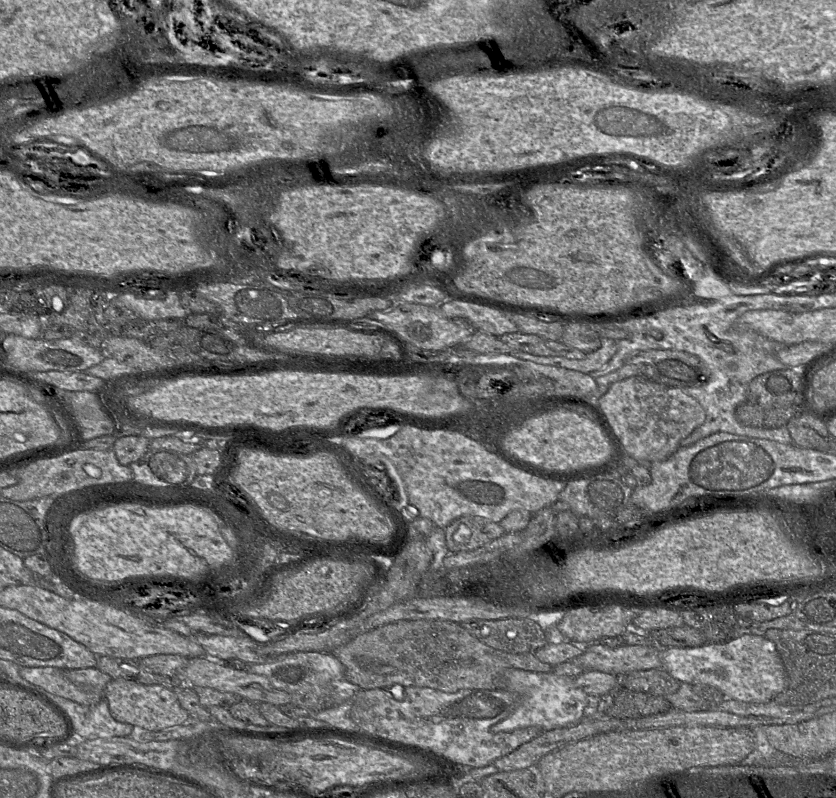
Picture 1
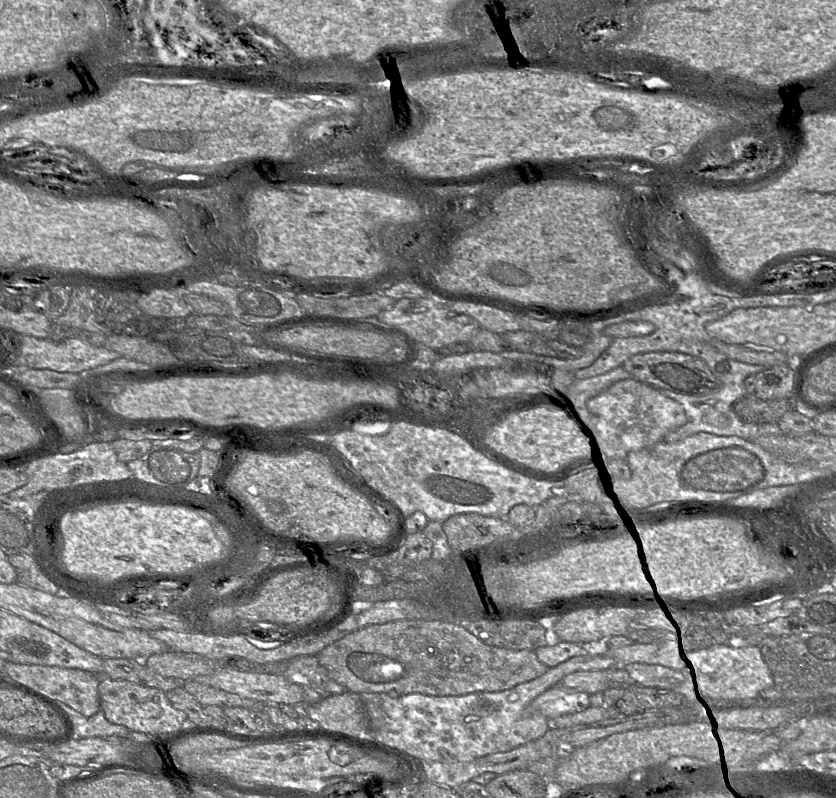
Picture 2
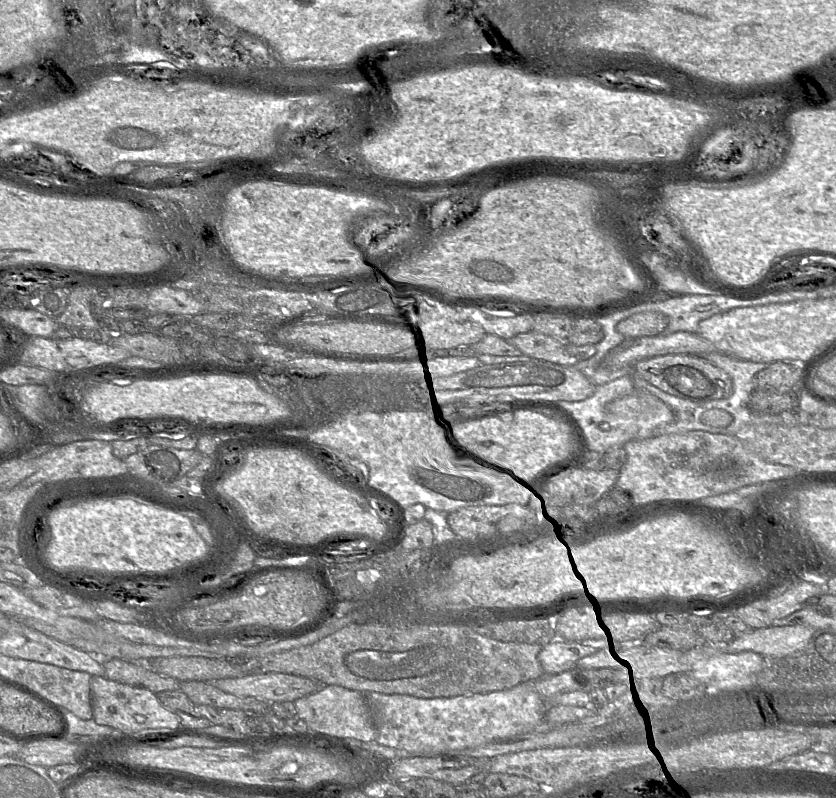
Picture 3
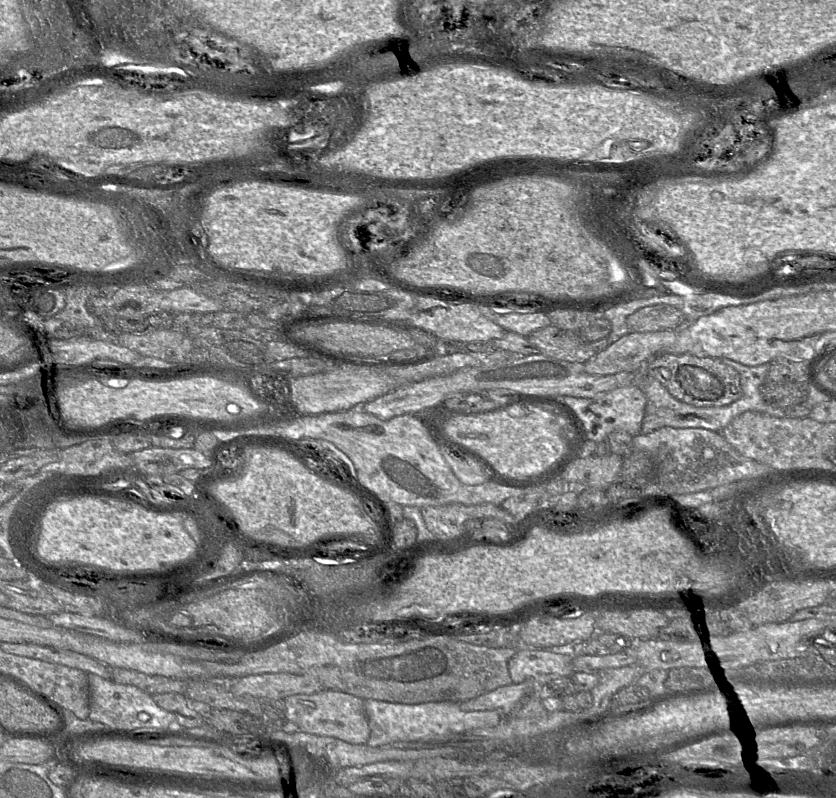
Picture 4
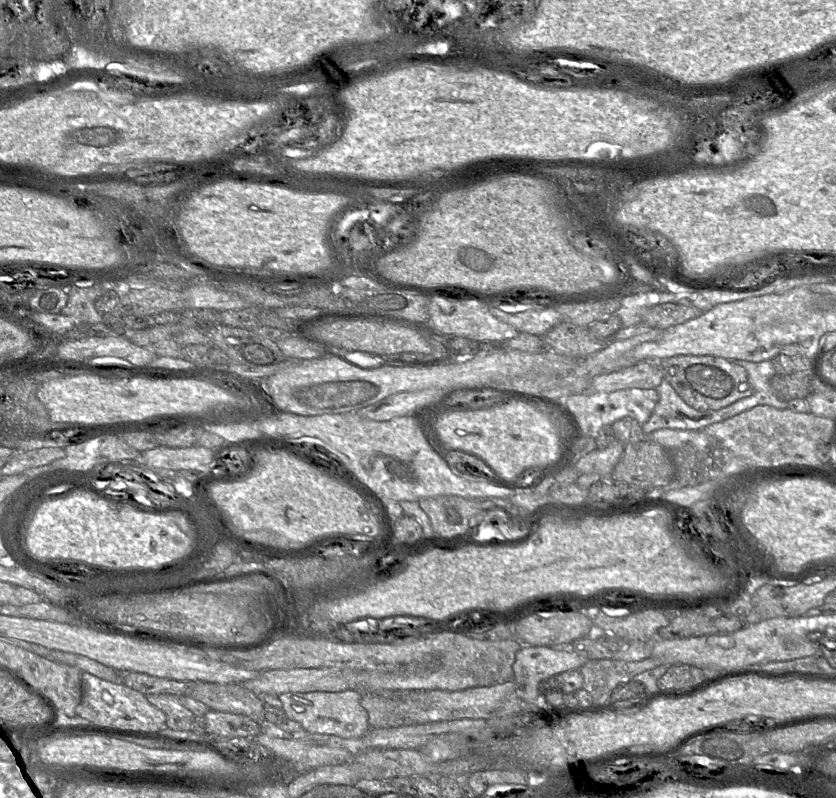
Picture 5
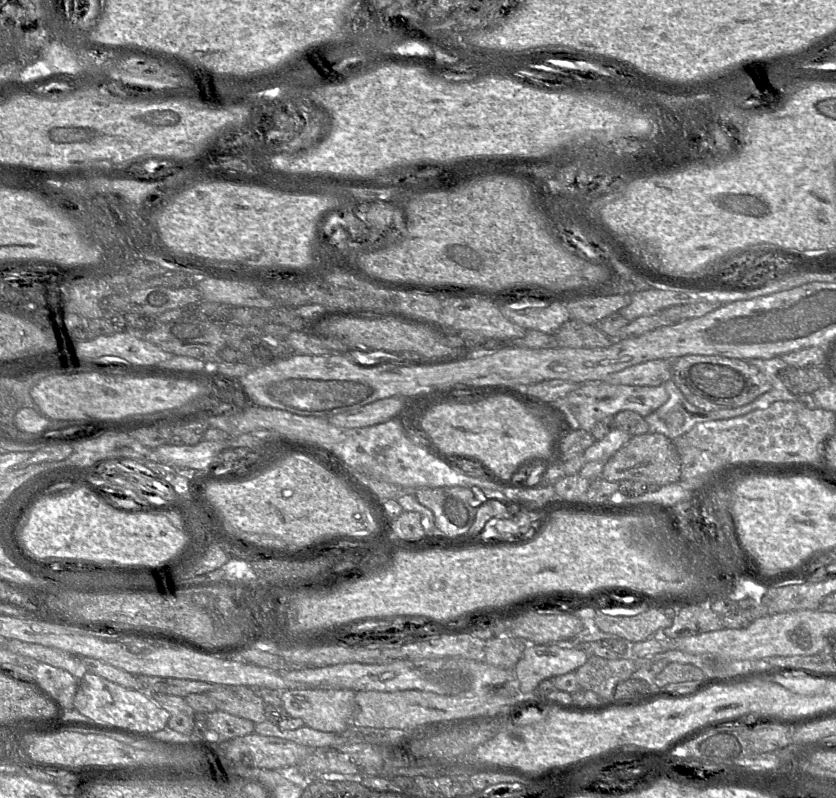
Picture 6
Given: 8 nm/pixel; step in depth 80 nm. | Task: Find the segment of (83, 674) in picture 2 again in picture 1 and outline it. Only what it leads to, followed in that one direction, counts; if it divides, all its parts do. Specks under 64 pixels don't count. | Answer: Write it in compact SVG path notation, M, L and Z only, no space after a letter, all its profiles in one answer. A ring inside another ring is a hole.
M21 667L20 675L32 685L81 705L96 705L100 693L86 693L72 683L66 672L56 667Z

